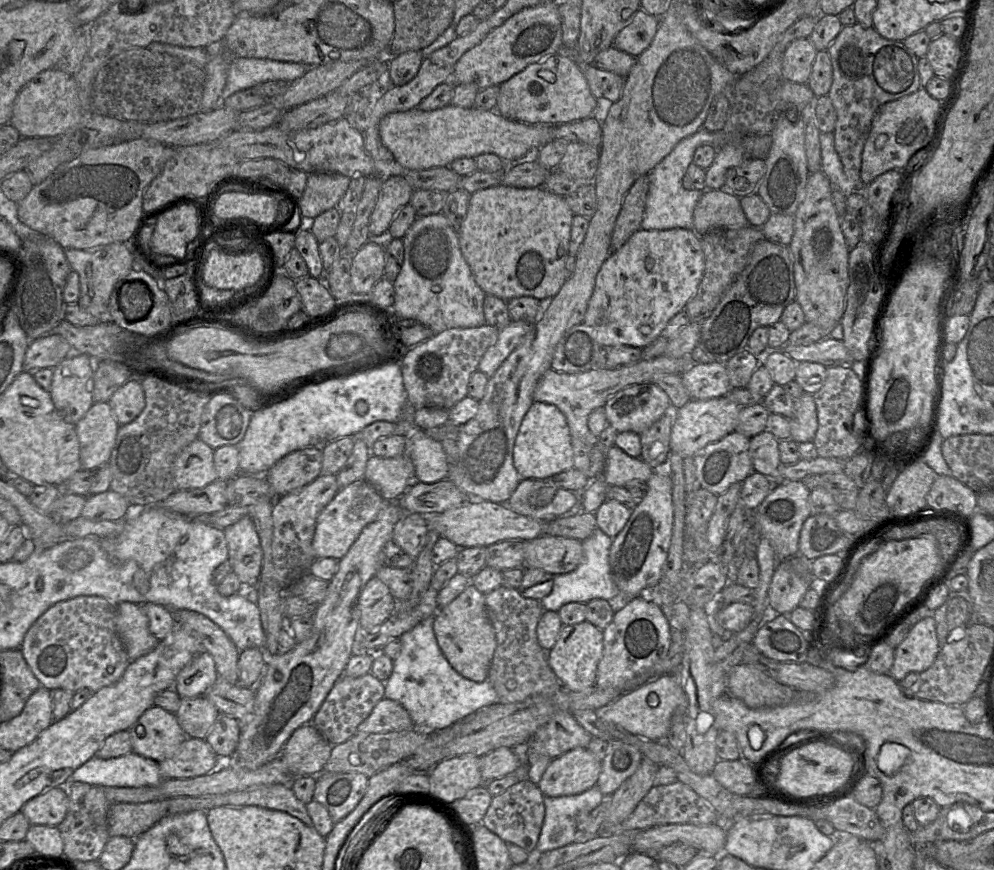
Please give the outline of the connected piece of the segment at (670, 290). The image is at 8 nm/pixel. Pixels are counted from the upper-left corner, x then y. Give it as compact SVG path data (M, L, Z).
M640 228L617 250L611 251L602 263L583 323L594 330L594 338L600 346L627 345L643 349L661 335L673 316L685 309L688 301L697 292L704 269L700 236L694 230Z

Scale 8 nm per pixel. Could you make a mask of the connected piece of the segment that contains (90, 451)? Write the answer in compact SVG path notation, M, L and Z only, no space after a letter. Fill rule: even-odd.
M94 402L76 424L83 470L95 471L109 462L119 427L108 402Z

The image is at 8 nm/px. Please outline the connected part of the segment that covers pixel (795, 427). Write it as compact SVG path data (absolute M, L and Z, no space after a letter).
M805 392L796 398L793 417L788 419L793 441L796 443L813 442L818 429L817 407L813 395Z

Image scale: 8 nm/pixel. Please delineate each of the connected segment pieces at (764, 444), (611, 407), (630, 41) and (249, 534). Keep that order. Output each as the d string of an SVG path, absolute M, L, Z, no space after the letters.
M763 431L750 438L749 453L755 472L769 479L776 478L781 466L779 440L770 432Z
M643 383L633 384L617 391L606 401L604 409L607 423L618 433L632 431L641 434L673 407L669 396L662 388L654 383Z
M640 8L615 36L613 45L636 58L650 45L659 23L658 17Z
M247 515L224 529L228 560L243 588L254 589L259 581L263 550L253 519Z

